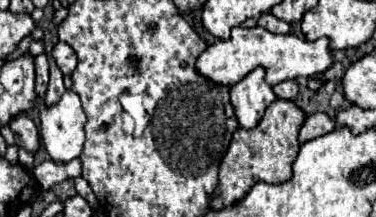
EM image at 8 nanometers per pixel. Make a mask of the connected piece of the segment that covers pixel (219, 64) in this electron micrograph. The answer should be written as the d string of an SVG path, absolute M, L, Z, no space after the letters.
M255 26L251 30L245 28L233 28L231 40L223 42L217 40L211 44L195 62L195 70L205 76L207 80L221 84L221 86L233 86L239 80L243 80L251 70L257 66L265 68L265 82L275 86L283 80L295 80L299 76L313 76L325 72L333 64L329 54L329 40L319 38L315 42L301 40L295 34L273 34L261 26Z

